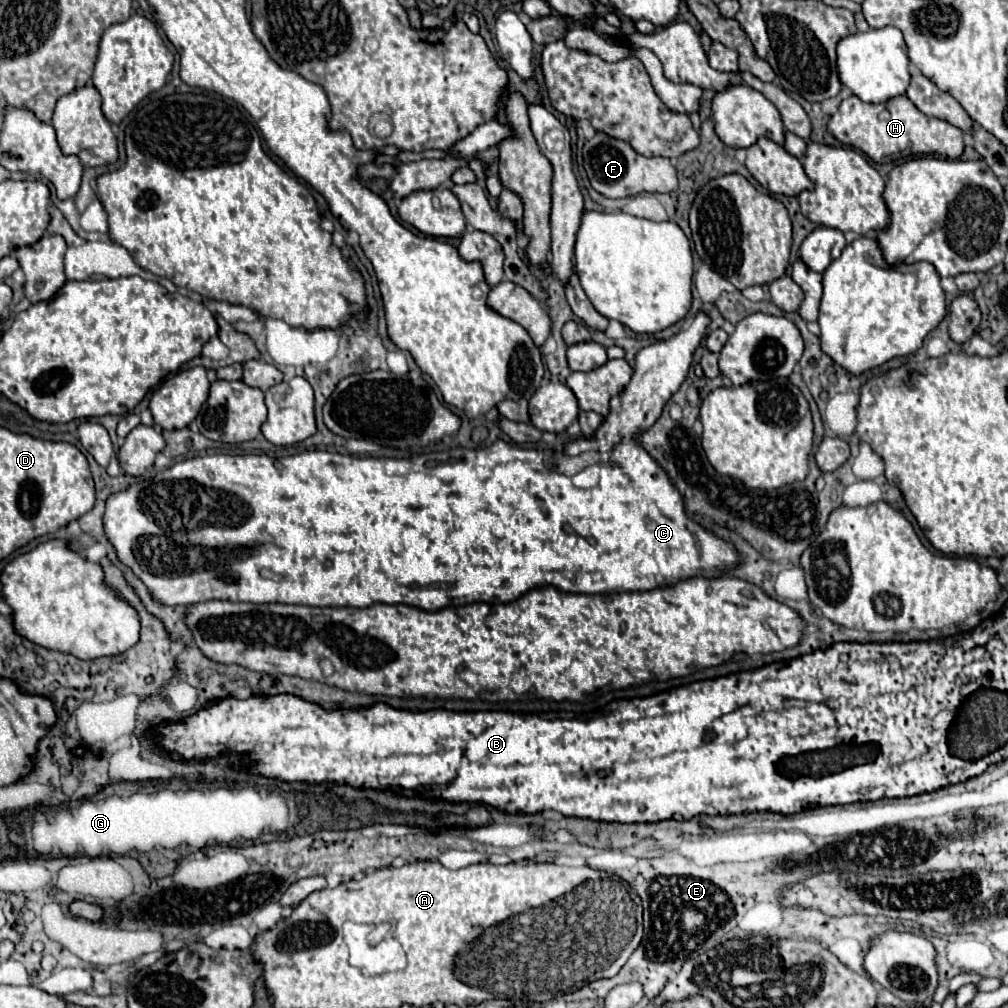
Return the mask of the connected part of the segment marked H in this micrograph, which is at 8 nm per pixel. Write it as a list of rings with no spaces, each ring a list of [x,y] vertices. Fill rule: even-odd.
[[[848,96],[828,120],[828,132],[846,146],[862,150],[870,160],[884,164],[906,156],[940,154],[946,158],[960,158],[964,150],[964,134],[946,120],[922,114],[908,96],[896,96],[882,104],[866,104],[858,96]]]

